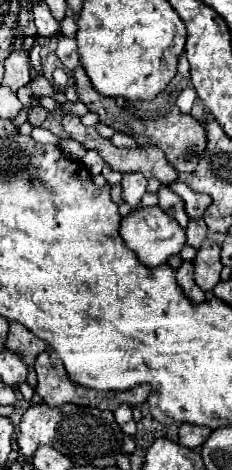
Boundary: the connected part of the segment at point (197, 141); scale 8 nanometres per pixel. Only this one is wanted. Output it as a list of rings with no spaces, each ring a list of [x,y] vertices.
[[[82,66],[74,68],[74,78],[76,78],[76,90],[78,90],[78,100],[84,102],[88,106],[90,112],[96,112],[100,116],[100,122],[106,126],[112,126],[116,132],[124,132],[126,136],[134,138],[138,142],[138,146],[156,146],[160,148],[168,162],[176,168],[178,174],[190,174],[196,164],[198,158],[202,154],[202,150],[206,148],[206,136],[204,136],[204,124],[200,120],[194,120],[190,114],[182,114],[178,108],[174,108],[170,114],[166,114],[164,118],[158,120],[138,120],[134,116],[130,116],[128,112],[124,112],[122,108],[116,106],[114,98],[106,98],[94,92],[86,72]]]

